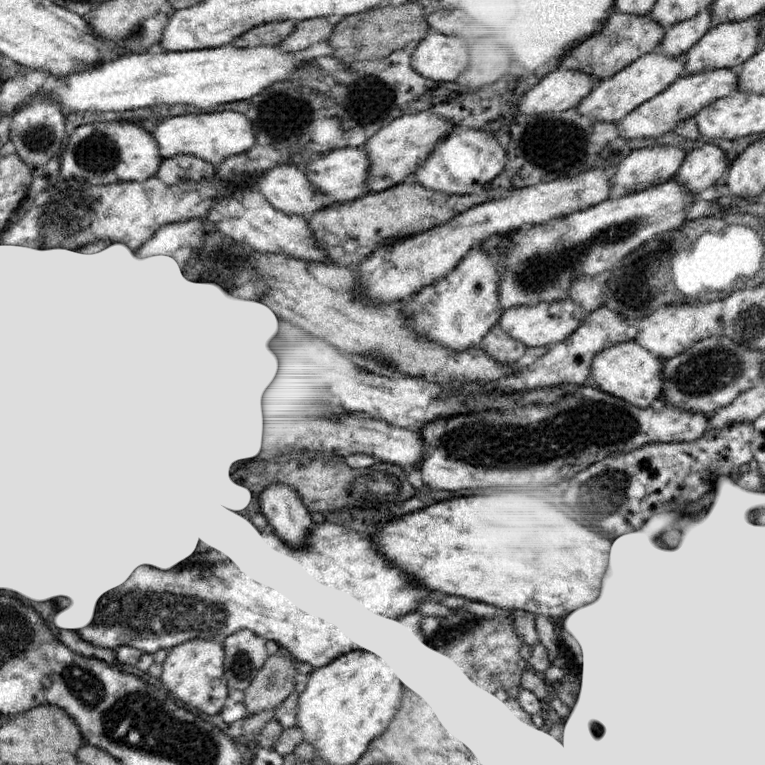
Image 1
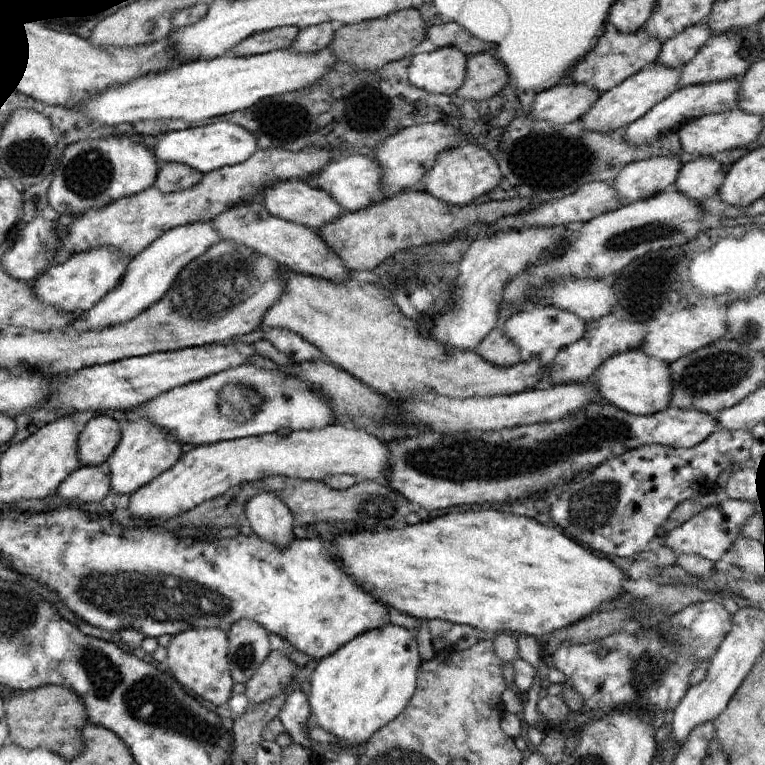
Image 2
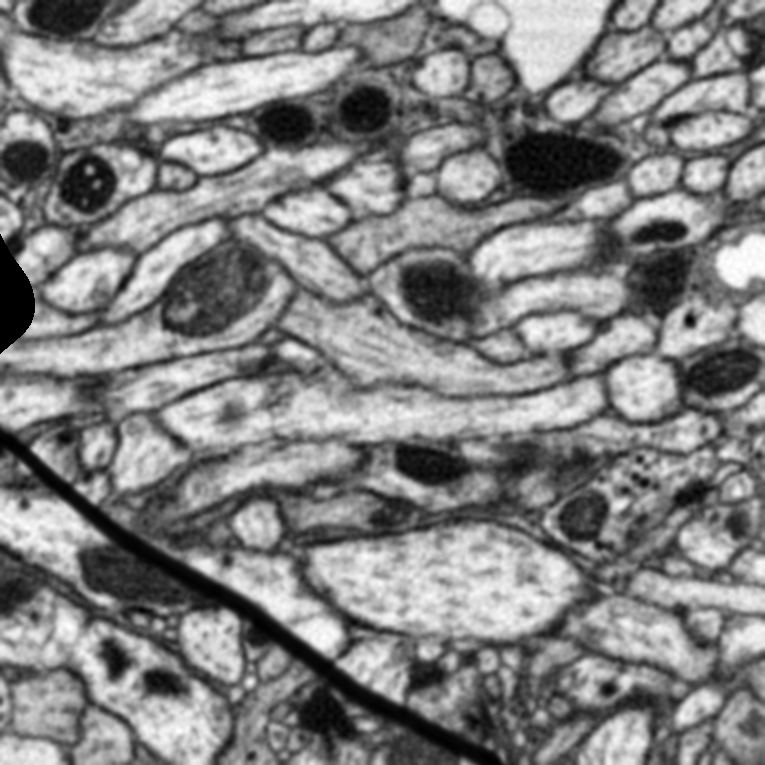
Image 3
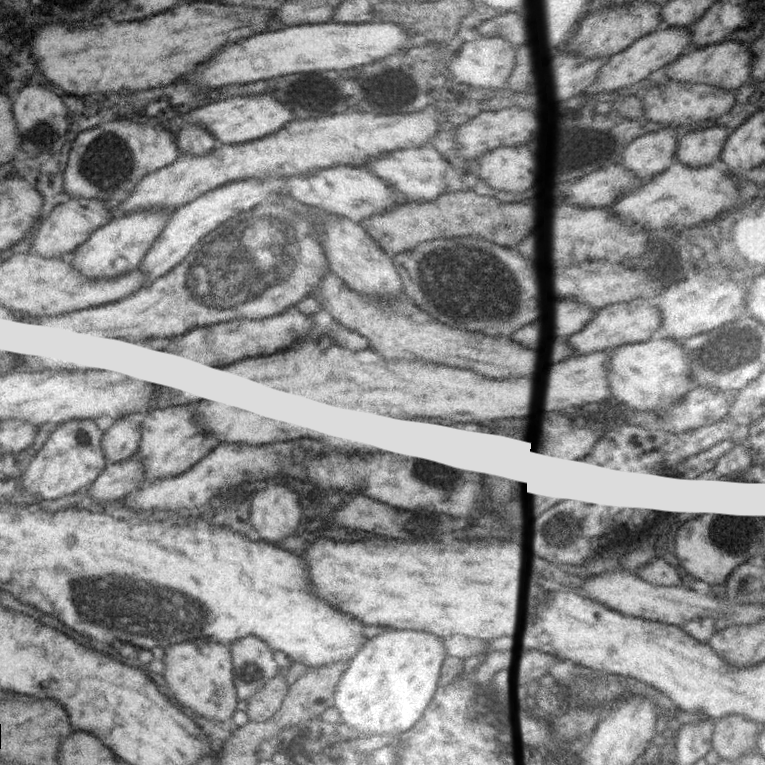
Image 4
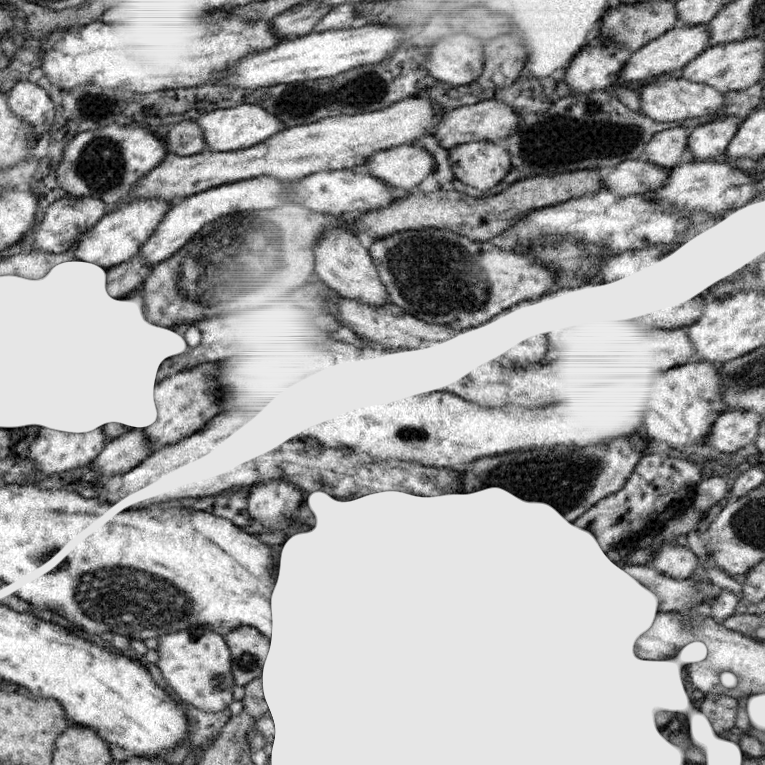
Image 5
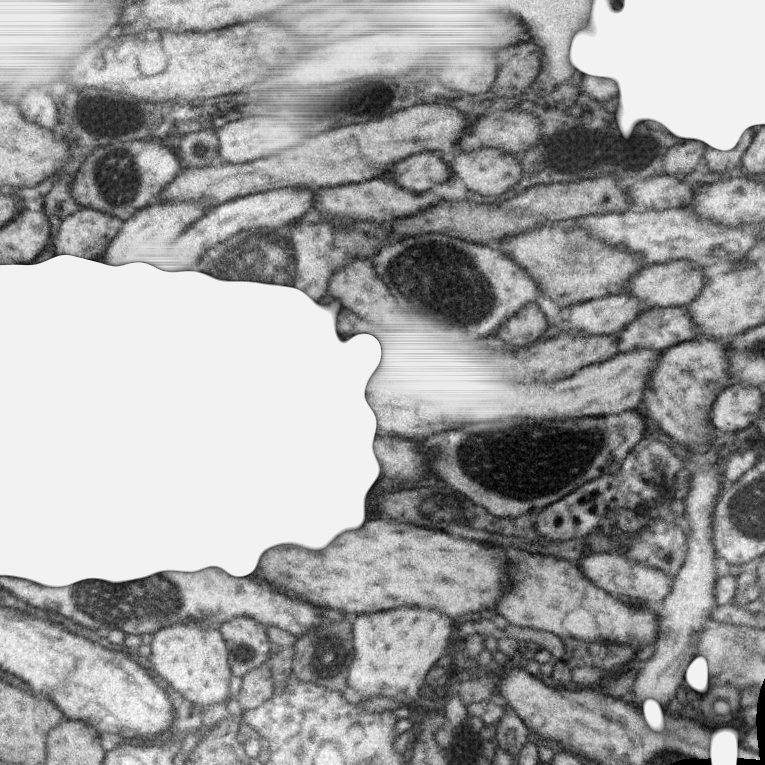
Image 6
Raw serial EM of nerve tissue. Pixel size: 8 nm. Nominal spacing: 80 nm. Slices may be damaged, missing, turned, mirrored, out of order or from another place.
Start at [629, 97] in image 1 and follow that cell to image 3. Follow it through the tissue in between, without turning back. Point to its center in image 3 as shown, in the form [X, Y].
[635, 97]

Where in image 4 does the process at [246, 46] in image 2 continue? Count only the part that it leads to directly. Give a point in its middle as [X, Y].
[307, 9]

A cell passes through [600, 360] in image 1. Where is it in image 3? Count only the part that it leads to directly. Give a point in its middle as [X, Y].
[644, 389]

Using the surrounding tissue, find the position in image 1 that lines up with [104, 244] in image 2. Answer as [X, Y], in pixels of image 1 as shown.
[115, 226]

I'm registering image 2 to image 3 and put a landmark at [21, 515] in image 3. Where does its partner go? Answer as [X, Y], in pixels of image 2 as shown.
[10, 532]

